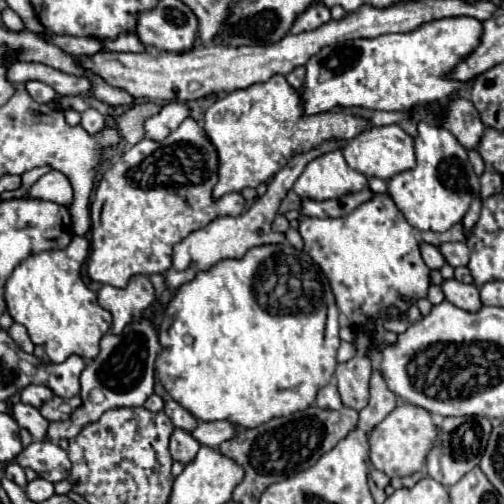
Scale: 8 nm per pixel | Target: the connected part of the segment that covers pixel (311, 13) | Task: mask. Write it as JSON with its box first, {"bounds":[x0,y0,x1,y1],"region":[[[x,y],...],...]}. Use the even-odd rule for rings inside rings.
{"bounds":[291,5,331,33],"region":[[[311,5],[305,13],[301,13],[297,17],[297,21],[291,27],[291,33],[303,33],[303,31],[313,31],[321,25],[325,25],[327,21],[331,21],[329,9],[325,5]]]}

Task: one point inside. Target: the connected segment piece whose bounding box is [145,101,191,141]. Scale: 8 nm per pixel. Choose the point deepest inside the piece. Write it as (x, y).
(157, 128)

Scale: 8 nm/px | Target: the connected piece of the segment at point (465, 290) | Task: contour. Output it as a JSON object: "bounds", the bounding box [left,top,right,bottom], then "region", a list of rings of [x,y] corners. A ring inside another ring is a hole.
{"bounds":[441,279,483,311],"region":[[[443,279],[441,289],[449,303],[465,311],[479,311],[483,307],[479,299],[479,289],[475,285],[465,285],[465,283],[459,283],[457,279]]]}

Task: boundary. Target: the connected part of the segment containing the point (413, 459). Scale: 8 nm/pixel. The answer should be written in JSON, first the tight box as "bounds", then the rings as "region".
{"bounds":[369,403,437,477],"region":[[[399,403],[373,431],[369,437],[369,457],[375,469],[387,473],[389,477],[407,477],[425,469],[427,453],[437,439],[437,425],[431,421],[431,413],[411,405]]]}

